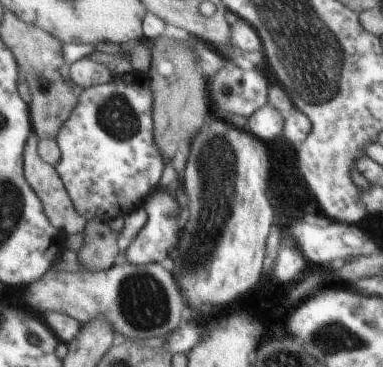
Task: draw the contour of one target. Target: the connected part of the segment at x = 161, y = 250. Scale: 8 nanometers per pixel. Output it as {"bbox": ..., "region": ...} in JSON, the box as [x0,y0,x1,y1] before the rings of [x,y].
{"bbox":[125,191,179,265],"region":[[[157,191],[145,203],[149,205],[149,221],[125,251],[127,263],[133,265],[160,263],[179,239],[179,201],[169,191]]]}

